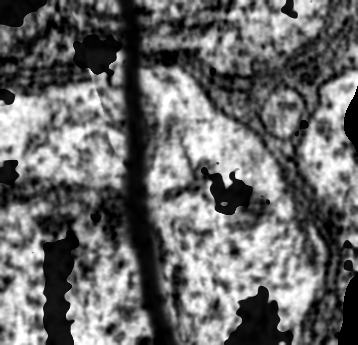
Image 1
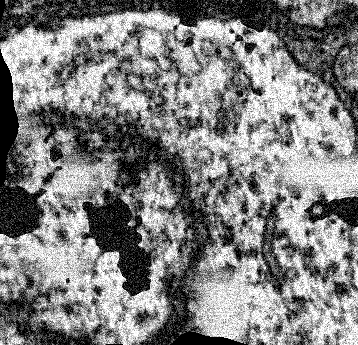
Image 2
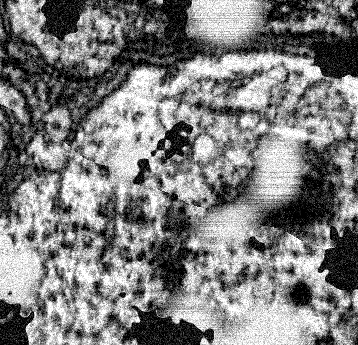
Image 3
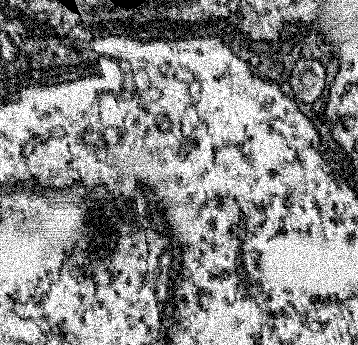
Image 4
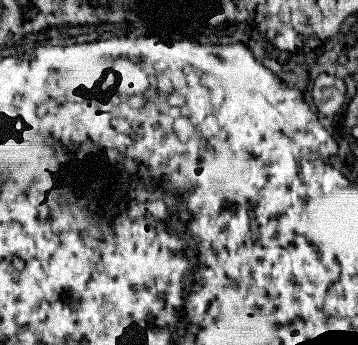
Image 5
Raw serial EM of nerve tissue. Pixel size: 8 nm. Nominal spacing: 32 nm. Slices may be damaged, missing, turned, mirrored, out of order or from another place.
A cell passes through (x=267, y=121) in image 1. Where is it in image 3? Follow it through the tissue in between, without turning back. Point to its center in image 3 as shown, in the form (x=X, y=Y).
(x=57, y=122)

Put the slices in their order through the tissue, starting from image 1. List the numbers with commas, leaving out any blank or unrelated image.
1, 2, 4, 5, 3

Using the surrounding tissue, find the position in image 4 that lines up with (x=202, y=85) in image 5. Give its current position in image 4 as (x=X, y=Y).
(x=180, y=77)

